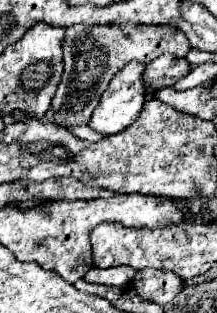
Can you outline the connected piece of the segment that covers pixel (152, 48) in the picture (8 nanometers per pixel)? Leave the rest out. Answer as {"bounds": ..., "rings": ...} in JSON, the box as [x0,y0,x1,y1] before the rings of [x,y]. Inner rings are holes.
{"bounds":[52,24,190,126],"rings":[[[74,24],[64,36],[64,74],[58,84],[56,96],[52,98],[52,110],[58,126],[88,124],[102,92],[118,70],[130,62],[148,64],[162,54],[174,54],[184,58],[190,50],[190,42],[180,30],[144,26],[144,24]],[[136,26],[140,26],[136,30]]]}

